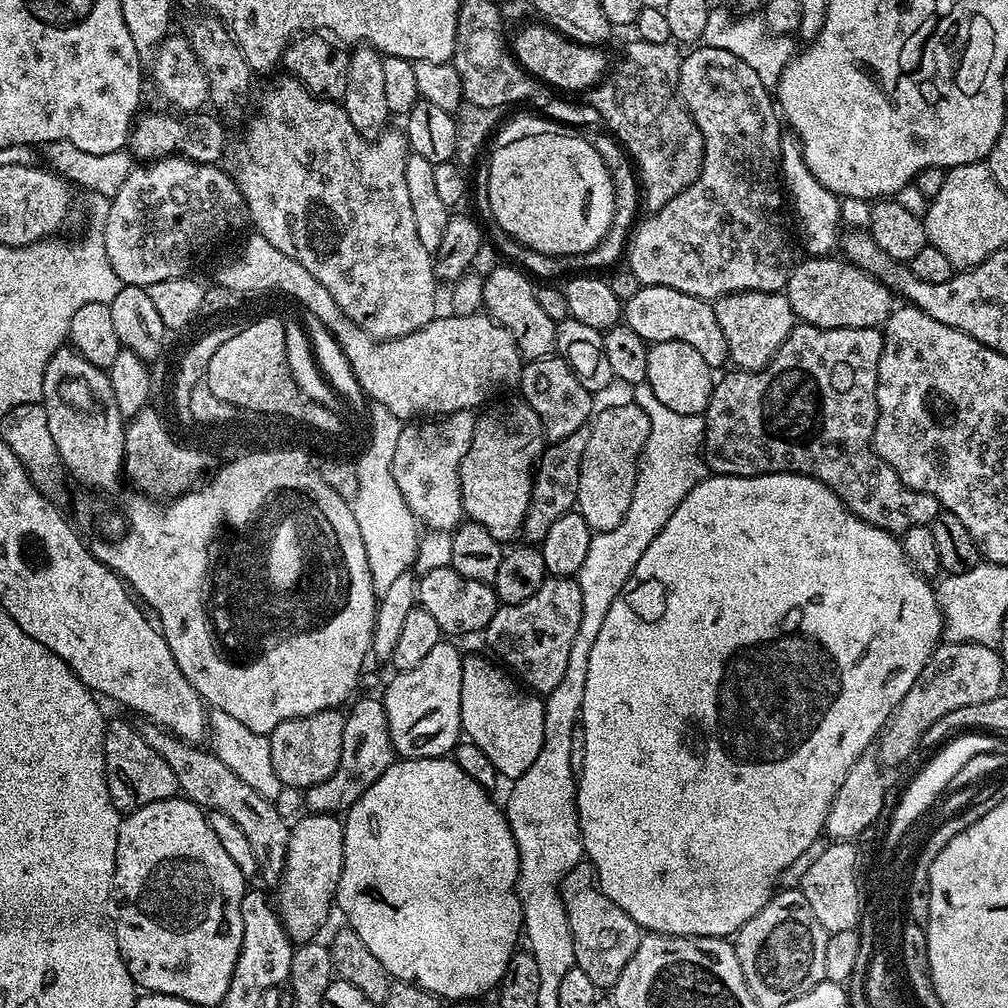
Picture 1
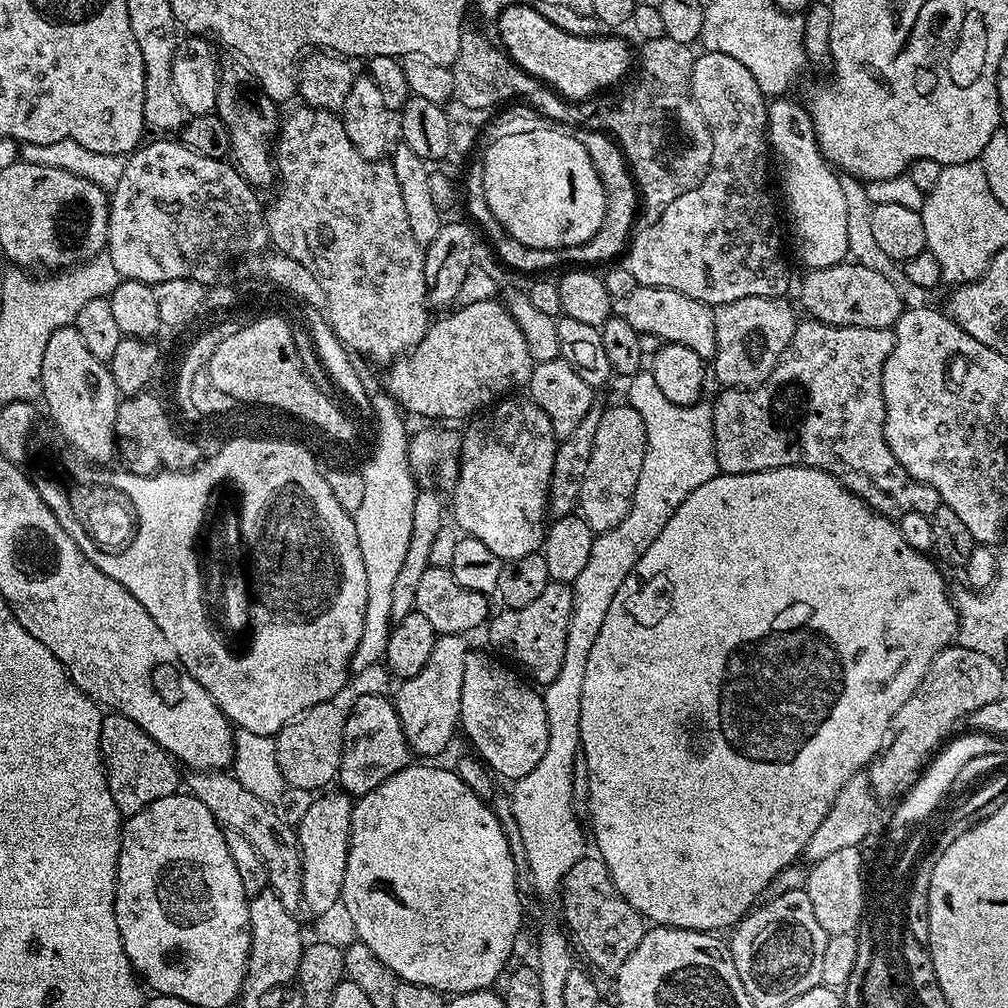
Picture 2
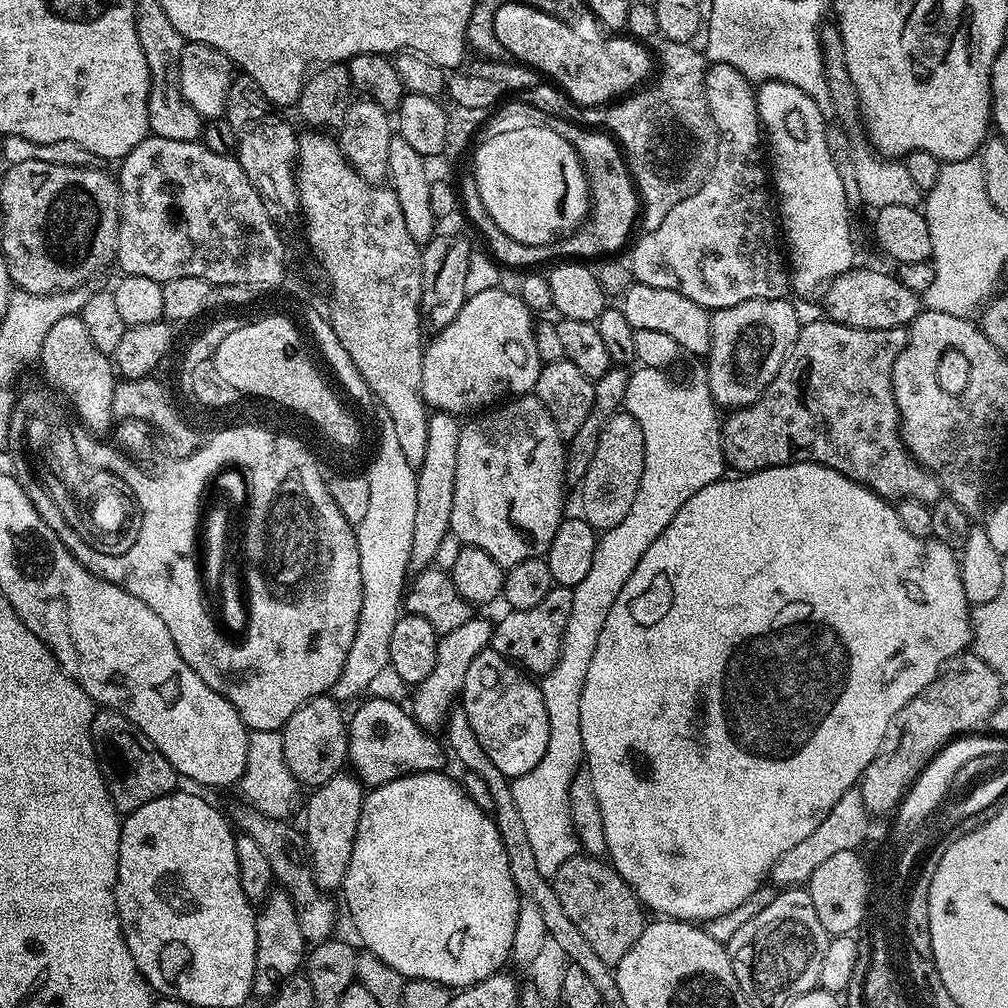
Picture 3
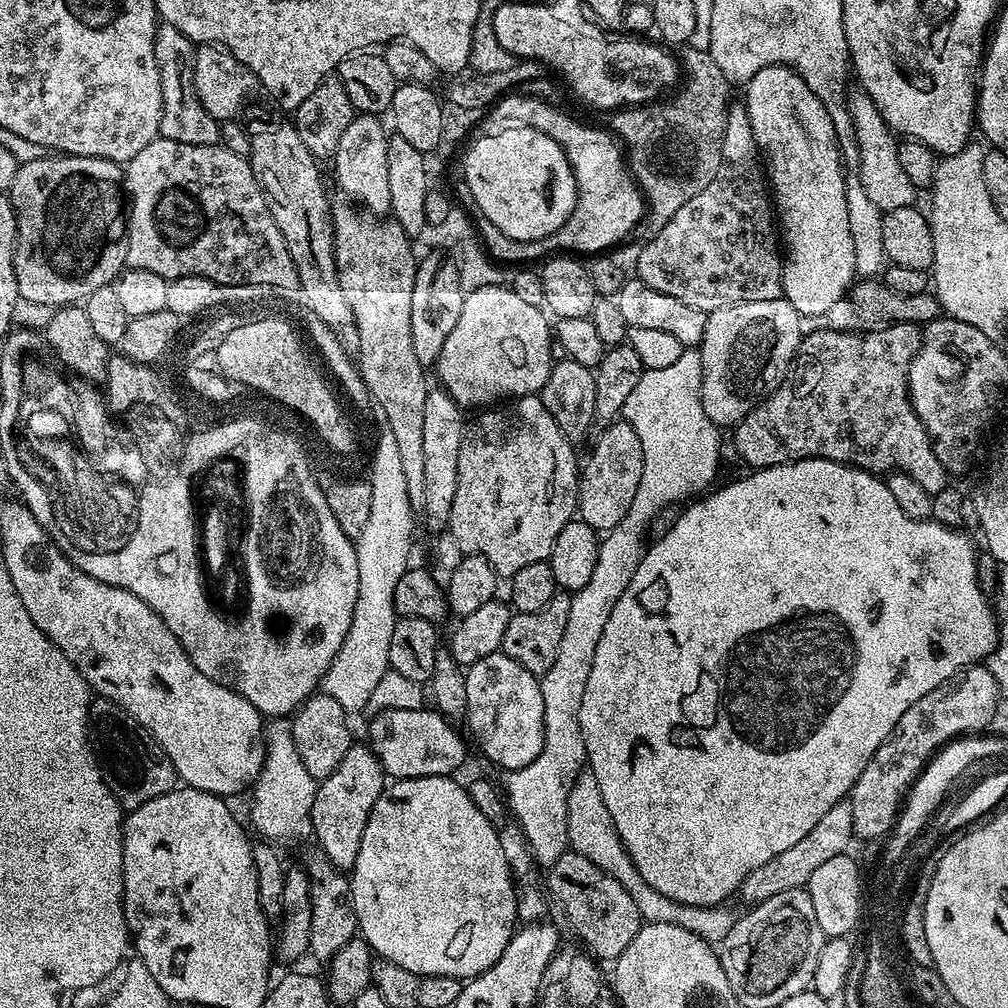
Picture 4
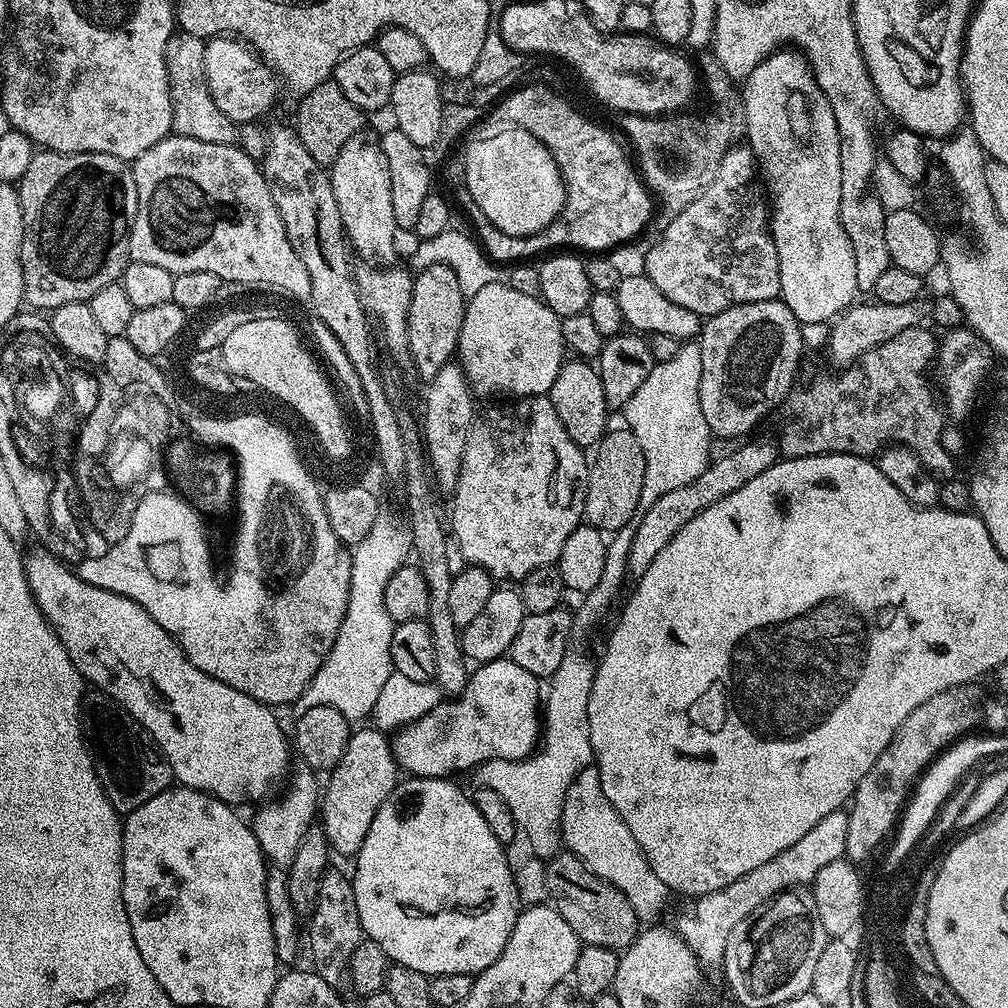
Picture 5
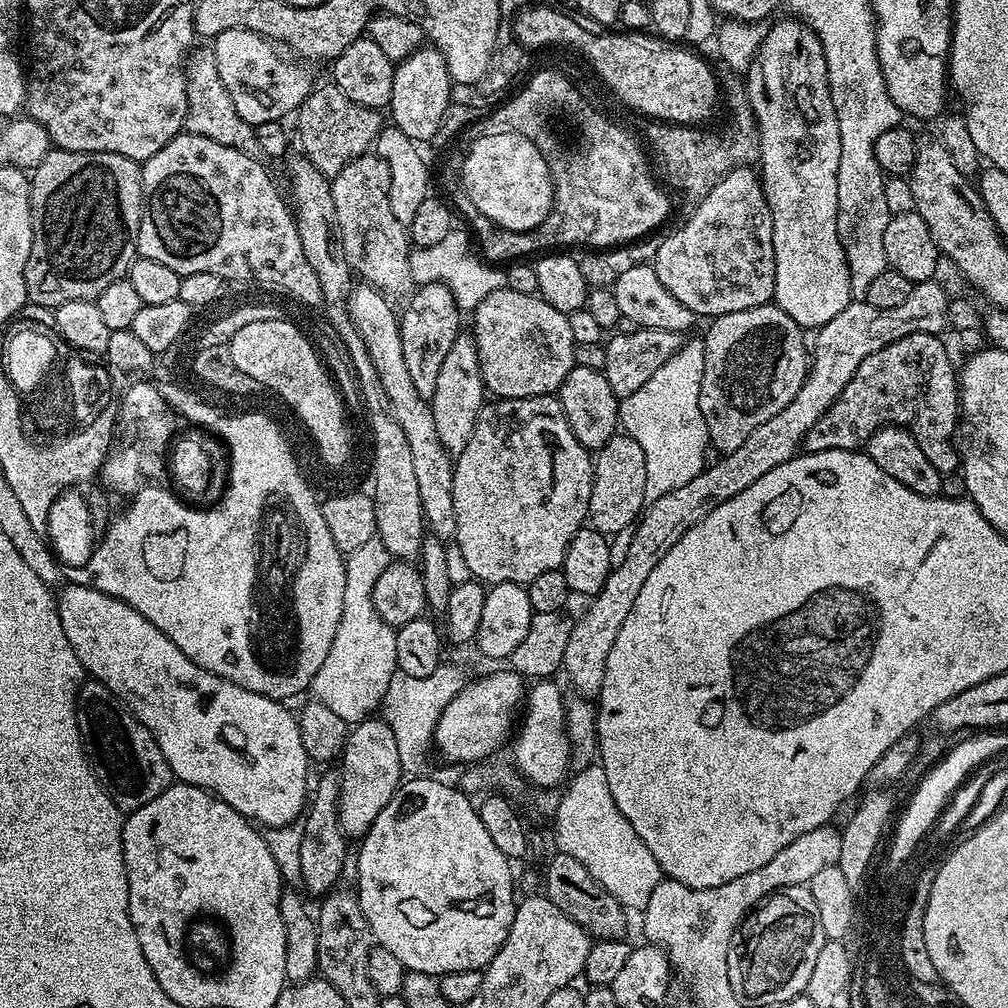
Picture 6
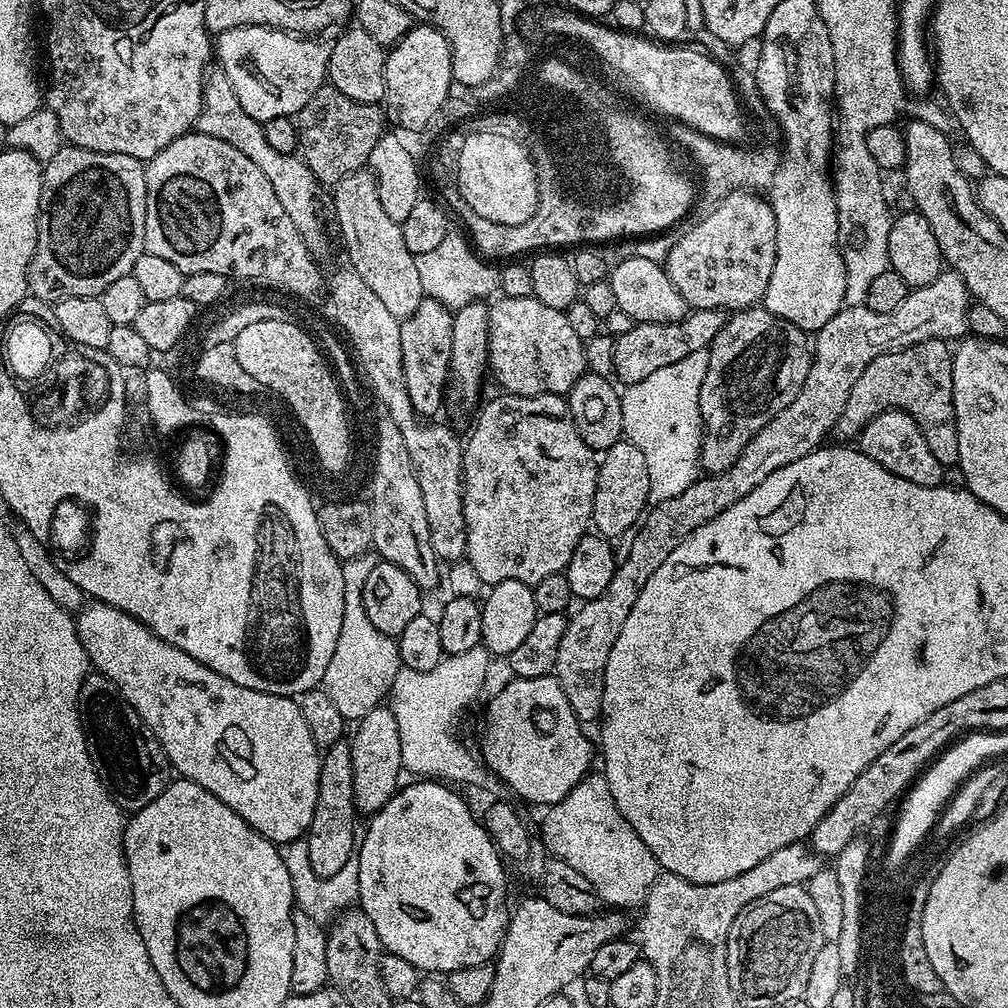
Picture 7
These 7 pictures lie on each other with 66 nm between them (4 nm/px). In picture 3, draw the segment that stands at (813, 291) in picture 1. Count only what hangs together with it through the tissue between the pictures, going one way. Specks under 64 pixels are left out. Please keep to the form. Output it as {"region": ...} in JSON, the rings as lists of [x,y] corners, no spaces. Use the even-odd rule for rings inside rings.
{"region":[[[854,266],[829,281],[823,296],[827,310],[825,313],[829,319],[856,329],[907,327],[924,308],[921,295],[907,290],[895,275],[859,266]]]}

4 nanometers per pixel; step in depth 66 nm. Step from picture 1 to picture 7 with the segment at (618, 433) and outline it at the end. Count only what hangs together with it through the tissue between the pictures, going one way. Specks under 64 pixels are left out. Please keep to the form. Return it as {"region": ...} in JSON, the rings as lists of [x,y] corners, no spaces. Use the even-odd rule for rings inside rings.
{"region":[[[621,438],[599,457],[591,527],[605,538],[617,538],[628,531],[631,533],[649,507],[649,494],[650,470],[646,470],[646,457],[638,446]]]}

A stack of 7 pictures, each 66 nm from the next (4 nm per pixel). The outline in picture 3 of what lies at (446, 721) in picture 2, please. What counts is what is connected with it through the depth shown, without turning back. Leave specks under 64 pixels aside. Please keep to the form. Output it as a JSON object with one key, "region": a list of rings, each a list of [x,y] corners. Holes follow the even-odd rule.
{"region":[[[473,618],[466,622],[466,626],[458,626],[458,630],[450,630],[450,634],[439,637],[434,670],[431,670],[421,684],[415,685],[410,696],[410,701],[412,700],[410,713],[421,727],[436,730],[447,721],[448,713],[452,711],[463,690],[463,682],[466,680],[466,670],[469,669],[470,662],[473,662],[475,656],[492,643],[493,627],[491,619],[488,621]]]}

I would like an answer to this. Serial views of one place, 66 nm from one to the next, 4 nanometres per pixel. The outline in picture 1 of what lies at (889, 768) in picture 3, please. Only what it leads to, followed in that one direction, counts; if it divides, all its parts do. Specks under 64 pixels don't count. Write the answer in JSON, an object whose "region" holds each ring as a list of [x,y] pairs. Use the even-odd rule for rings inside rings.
{"region":[[[941,643],[932,651],[932,656],[926,662],[922,674],[918,674],[914,686],[906,690],[906,696],[889,716],[878,740],[879,759],[885,765],[906,763],[915,754],[916,748],[921,747],[920,739],[925,730],[934,726],[934,722],[940,718],[946,718],[950,710],[974,706],[1001,695],[1004,668],[1005,661],[1001,660],[996,648],[987,648],[981,644]]]}

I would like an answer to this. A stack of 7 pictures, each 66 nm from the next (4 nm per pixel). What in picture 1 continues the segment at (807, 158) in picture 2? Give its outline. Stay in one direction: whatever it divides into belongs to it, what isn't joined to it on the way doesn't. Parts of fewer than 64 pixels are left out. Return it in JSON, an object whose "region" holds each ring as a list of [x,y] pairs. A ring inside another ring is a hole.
{"region":[[[781,135],[780,171],[786,196],[790,201],[790,208],[792,204],[797,218],[804,223],[804,244],[808,247],[807,255],[809,257],[827,257],[829,254],[835,253],[838,248],[838,237],[842,232],[841,201],[830,190],[826,190],[826,186],[822,186],[818,182],[818,178],[814,178],[814,174],[810,174],[800,149],[800,141],[796,139],[795,135]]]}

